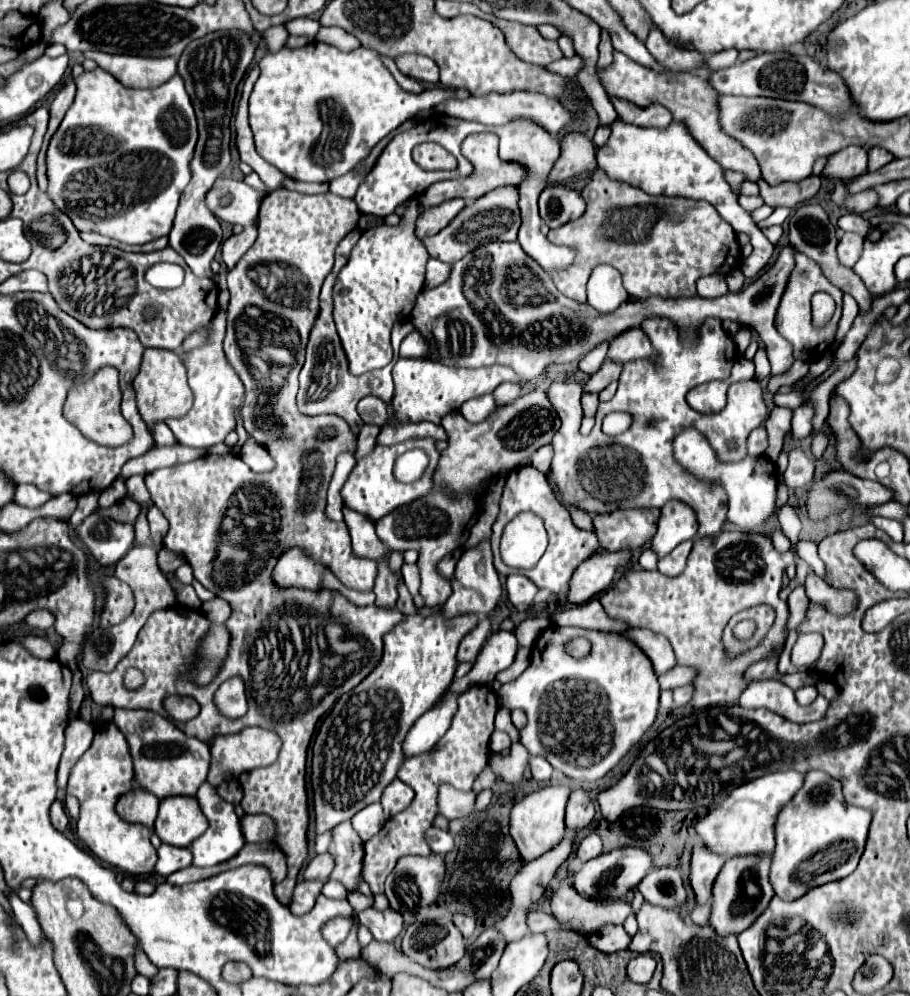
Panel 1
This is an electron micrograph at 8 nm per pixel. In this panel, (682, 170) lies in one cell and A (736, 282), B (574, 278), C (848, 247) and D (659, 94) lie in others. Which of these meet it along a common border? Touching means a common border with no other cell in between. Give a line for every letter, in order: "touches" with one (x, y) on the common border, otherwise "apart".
A: touches (743, 274)
B: touches (670, 196)
C: apart
D: touches (699, 143)

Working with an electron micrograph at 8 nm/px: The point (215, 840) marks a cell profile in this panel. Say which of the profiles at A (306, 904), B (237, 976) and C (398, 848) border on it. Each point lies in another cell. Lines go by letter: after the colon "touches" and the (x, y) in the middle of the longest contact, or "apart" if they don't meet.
A: apart
B: apart
C: apart

